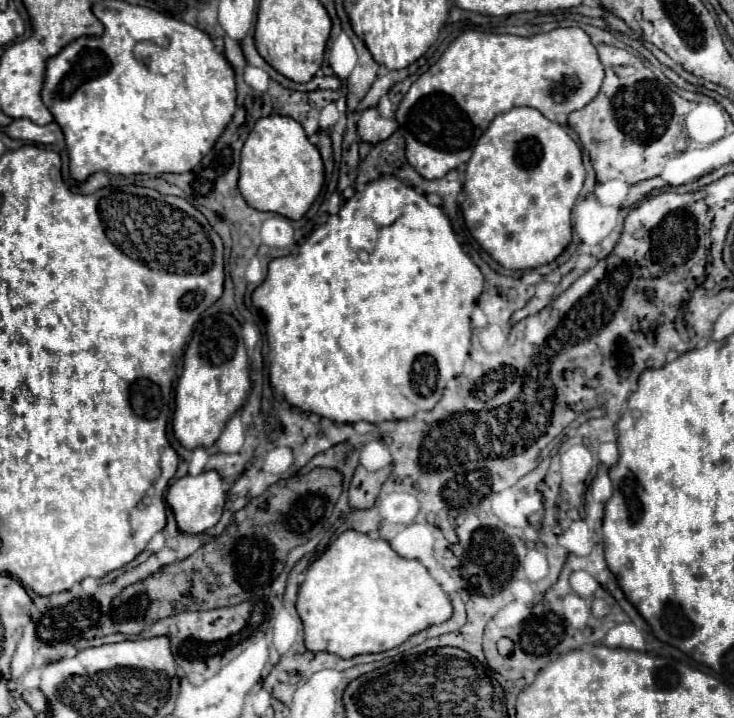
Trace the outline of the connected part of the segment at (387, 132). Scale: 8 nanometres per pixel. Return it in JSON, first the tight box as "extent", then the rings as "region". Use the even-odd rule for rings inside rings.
{"extent":[357,108,397,144],"region":[[[369,108],[361,114],[361,120],[357,124],[357,132],[361,140],[369,144],[377,144],[381,140],[387,140],[397,130],[397,122],[393,118],[383,118],[377,108]]]}

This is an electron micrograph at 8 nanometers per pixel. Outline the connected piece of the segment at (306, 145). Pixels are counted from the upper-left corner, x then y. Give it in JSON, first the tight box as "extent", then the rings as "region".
{"extent":[239,116,323,220],"region":[[[267,116],[255,122],[241,150],[239,172],[239,190],[251,208],[277,212],[291,220],[299,220],[311,208],[323,186],[321,154],[291,116]]]}

